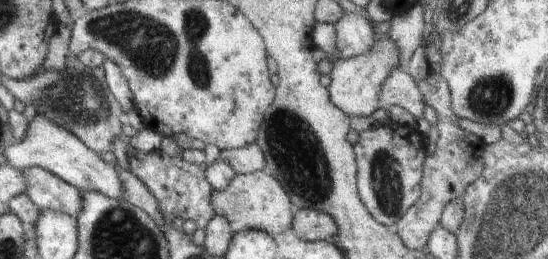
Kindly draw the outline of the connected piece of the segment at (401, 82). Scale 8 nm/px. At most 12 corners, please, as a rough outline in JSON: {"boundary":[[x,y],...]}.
{"boundary":[[394,67],[382,83],[378,107],[402,107],[415,119],[426,104],[415,80]]}

